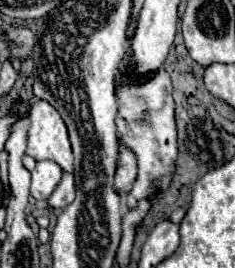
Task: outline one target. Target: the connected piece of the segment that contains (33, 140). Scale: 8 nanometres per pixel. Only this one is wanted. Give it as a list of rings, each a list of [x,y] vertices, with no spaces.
[[[33,103],[31,129],[27,135],[25,153],[31,155],[35,161],[51,159],[63,171],[73,171],[73,151],[69,143],[69,133],[59,111],[51,103]]]

